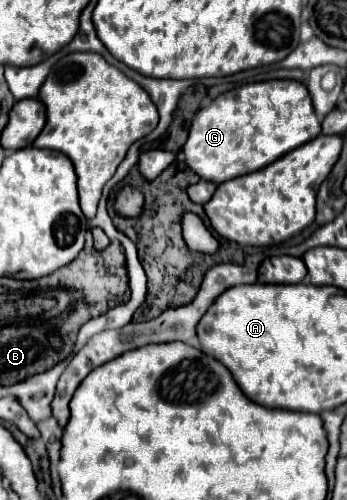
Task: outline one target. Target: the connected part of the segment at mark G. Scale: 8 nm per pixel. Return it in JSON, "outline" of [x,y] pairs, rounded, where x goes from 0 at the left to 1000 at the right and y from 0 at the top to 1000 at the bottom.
{"outline":[[[772,160],[663,180],[605,212],[571,220],[548,272],[524,296],[536,328],[588,360],[640,368],[651,360],[755,340],[824,304],[893,284],[922,268],[893,184],[859,160]]]}

